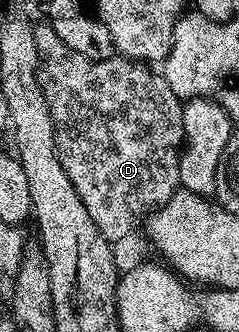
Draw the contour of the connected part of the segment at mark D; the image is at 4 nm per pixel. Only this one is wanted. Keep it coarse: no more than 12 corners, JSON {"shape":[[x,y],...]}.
{"shape":[[33,25],[55,145],[111,245],[180,186],[183,100]]}

